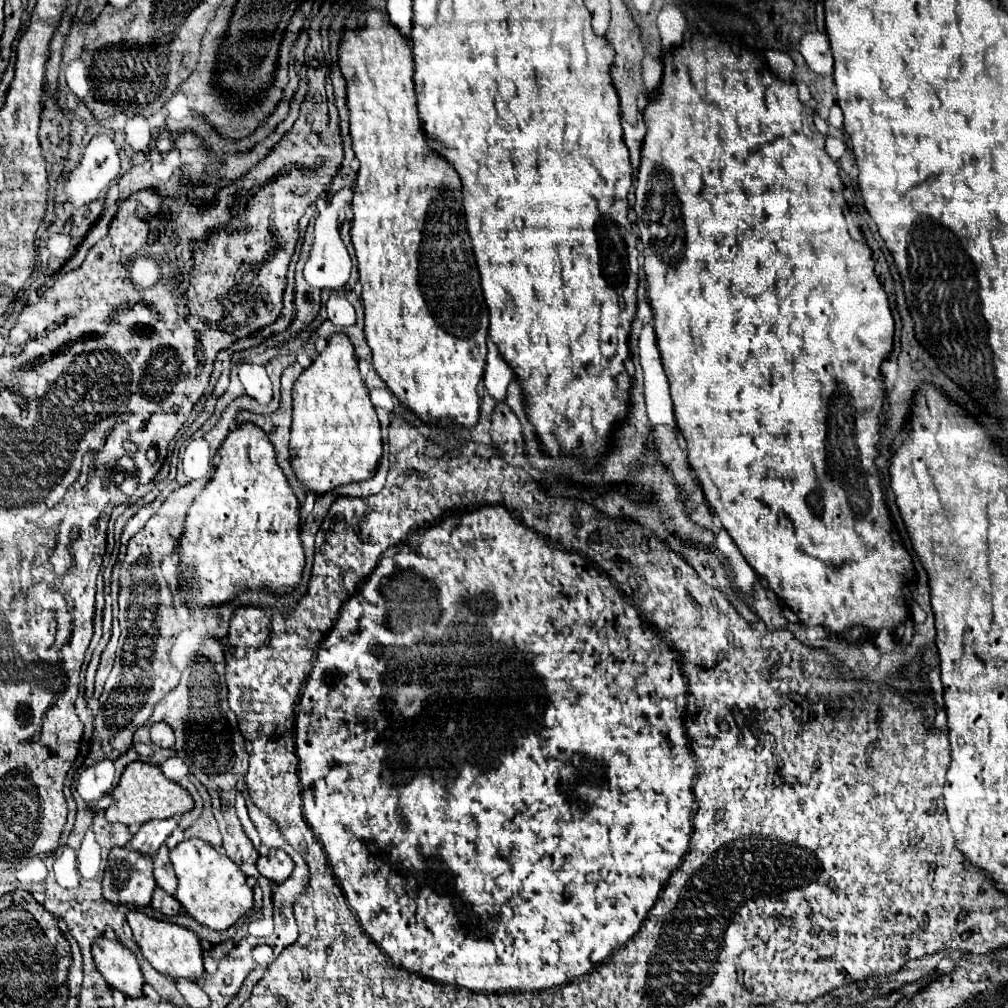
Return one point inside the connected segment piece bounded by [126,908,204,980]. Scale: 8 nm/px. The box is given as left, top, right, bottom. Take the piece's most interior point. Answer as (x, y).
(174, 950)

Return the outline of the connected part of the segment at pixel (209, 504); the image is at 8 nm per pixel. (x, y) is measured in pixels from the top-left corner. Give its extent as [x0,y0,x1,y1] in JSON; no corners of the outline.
[180,424,304,606]

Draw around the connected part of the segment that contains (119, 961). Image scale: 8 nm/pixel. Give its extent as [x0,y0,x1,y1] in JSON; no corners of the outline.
[92,936,144,996]

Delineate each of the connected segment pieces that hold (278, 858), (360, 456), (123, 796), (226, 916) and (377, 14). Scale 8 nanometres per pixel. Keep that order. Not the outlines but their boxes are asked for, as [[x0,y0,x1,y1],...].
[[256,850,294,884],[290,332,382,494],[106,760,194,826],[170,838,254,930],[338,10,488,426]]

